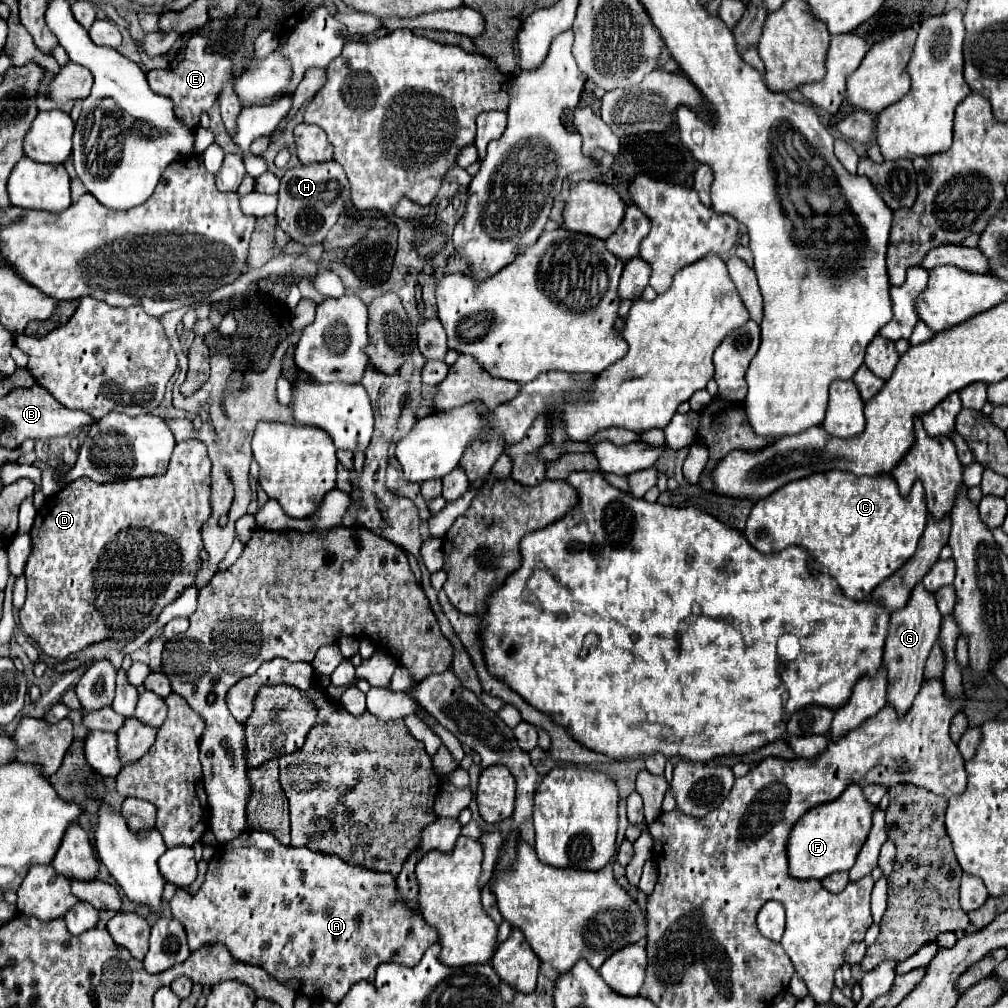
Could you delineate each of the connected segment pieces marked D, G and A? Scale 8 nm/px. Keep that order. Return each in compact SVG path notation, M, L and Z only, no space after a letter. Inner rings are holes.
M197 438L183 440L175 446L165 476L109 484L81 478L67 484L59 494L55 492L45 500L31 528L33 550L25 564L27 600L19 610L25 634L55 660L63 660L107 638L127 640L141 634L159 618L167 604L195 584L201 568L199 554L203 550L201 528L209 516L211 460L207 446Z
M921 582L913 588L905 608L891 614L891 626L889 626L889 636L885 644L883 664L887 674L887 704L891 704L899 716L905 716L905 712L909 712L915 696L919 694L919 688L923 684L925 660L933 644L937 642L941 620L943 616L939 614L935 594L925 590Z
M249 830L249 832L245 832L245 836L239 836L237 840L231 840L229 844L219 844L213 860L209 862L207 876L205 876L205 882L199 888L199 892L195 896L191 896L189 892L177 890L175 898L171 900L171 910L173 910L173 918L177 918L183 924L185 932L187 932L191 952L195 952L195 950L199 950L201 946L207 946L207 944L223 944L223 946L227 946L227 950L231 952L231 956L235 960L241 960L245 964L259 966L259 968L267 970L269 976L273 976L277 982L285 984L287 988L295 990L297 994L303 994L307 998L317 998L317 1000L331 1000L335 1004L343 1000L343 996L349 992L349 988L355 982L371 980L377 964L397 962L397 964L403 964L403 966L415 966L423 958L425 950L439 940L439 932L433 926L427 924L421 910L411 908L407 902L401 900L399 890L397 890L397 878L393 878L389 872L373 872L365 866L353 866L353 864L343 862L339 856L331 856L331 854L325 854L325 852L315 852L315 850L305 848L305 846L301 846L301 848L283 846L273 834L257 832L257 830Z

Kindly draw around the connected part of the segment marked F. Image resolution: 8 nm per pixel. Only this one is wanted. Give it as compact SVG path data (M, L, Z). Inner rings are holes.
M851 782L845 792L823 806L811 808L799 822L797 828L793 828L789 836L789 870L795 878L817 878L823 880L825 876L839 872L839 870L851 870L855 864L855 858L867 840L871 832L871 818L877 808L886 810L889 805L887 794L879 804L867 802L863 788Z

